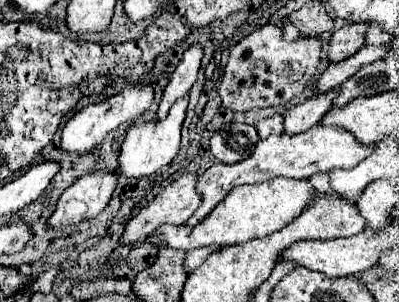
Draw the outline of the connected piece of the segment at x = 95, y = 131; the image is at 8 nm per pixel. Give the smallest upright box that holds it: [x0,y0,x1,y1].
[62,86,154,154]

